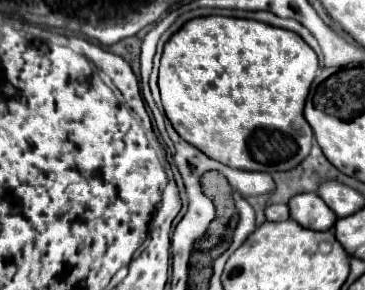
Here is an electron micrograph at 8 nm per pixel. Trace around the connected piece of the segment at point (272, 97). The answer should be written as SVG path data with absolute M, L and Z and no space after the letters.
M197 17L187 21L167 43L159 67L159 89L173 129L219 163L247 163L237 169L289 171L311 151L313 131L303 117L309 87L317 75L315 51L293 31L261 21L233 17Z

